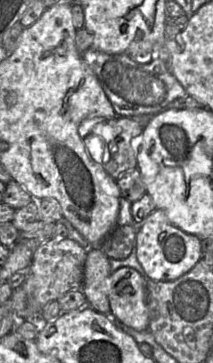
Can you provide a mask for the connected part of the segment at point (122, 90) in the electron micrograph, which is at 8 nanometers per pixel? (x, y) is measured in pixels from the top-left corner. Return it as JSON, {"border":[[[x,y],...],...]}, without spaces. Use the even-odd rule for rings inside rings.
{"border":[[[90,48],[82,54],[82,59],[96,75],[118,116],[157,114],[172,101],[189,96],[161,58],[153,58],[150,63],[139,64],[126,53],[107,54]]]}

